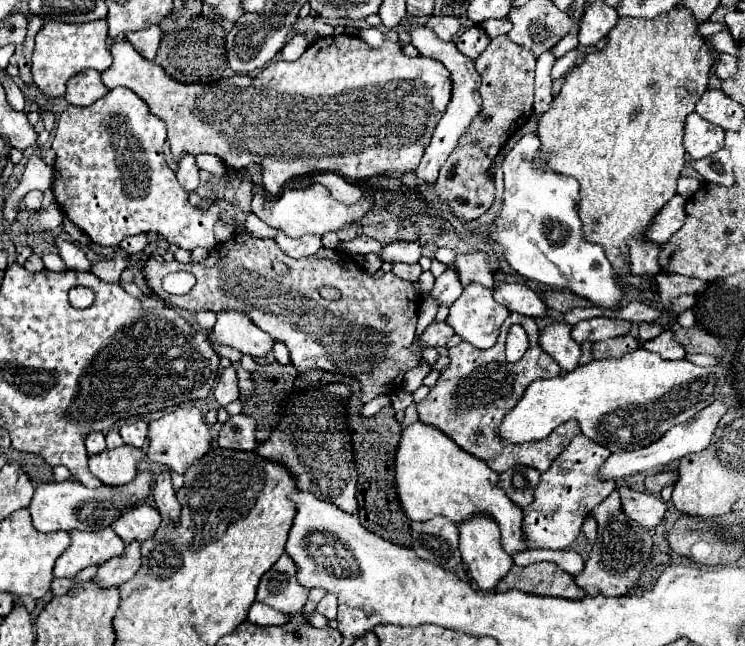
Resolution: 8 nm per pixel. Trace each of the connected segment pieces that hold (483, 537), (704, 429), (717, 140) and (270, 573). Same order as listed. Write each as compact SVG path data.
M475 514L469 520L463 520L457 528L459 528L459 552L461 552L463 562L469 566L469 572L471 572L473 580L477 582L479 590L491 592L495 588L495 584L513 566L511 556L507 552L503 552L503 548L501 548L501 536L499 536L497 522L487 514Z
M715 402L707 408L703 408L695 418L683 422L683 424L677 424L673 426L669 432L663 434L661 440L657 440L655 444L647 446L647 448L639 448L639 450L633 450L633 452L619 452L619 454L611 454L607 458L607 464L603 464L603 476L607 478L613 478L613 480L621 480L625 476L633 476L633 474L639 474L639 472L645 472L645 470L657 470L659 466L665 466L669 462L675 462L675 460L681 460L683 456L687 454L693 454L693 452L701 452L703 448L707 448L711 444L711 438L713 438L713 432L715 432L715 426L719 422L719 418L727 412L727 404L723 402Z
M689 114L685 124L685 150L691 160L701 160L725 146L725 130L709 124L699 114Z
M283 554L261 578L257 588L257 602L267 604L279 612L301 612L309 598L309 588L297 582L297 566L289 554Z

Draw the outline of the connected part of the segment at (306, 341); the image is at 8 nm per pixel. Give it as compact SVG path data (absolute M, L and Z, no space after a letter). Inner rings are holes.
M249 232L233 234L201 264L181 264L177 260L157 262L149 258L143 274L151 290L171 306L187 308L191 312L239 310L247 314L263 332L271 334L271 338L285 342L291 362L301 372L319 368L353 376L361 384L363 402L381 394L393 394L401 386L405 372L421 362L423 348L447 346L455 336L445 320L433 322L419 336L419 356L415 356L411 344L417 336L421 296L415 292L413 282L401 280L391 272L373 278L355 260L349 262L347 258L343 262L343 256L339 254L337 260L321 258L317 254L295 260L283 254L275 240L259 240ZM275 260L289 264L291 274L277 276L271 268ZM177 270L187 270L197 278L197 284L185 296L167 294L161 288L163 276ZM321 286L338 288L341 298L337 302L321 298Z

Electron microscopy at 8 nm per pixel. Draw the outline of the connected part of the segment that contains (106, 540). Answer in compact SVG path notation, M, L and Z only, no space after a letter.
M111 528L99 532L81 532L71 530L71 546L57 558L55 564L55 578L73 578L87 566L103 564L111 556L123 554L123 540L115 536Z

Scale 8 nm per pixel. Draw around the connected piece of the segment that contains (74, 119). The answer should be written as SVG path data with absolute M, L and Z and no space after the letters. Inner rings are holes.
M127 88L109 90L107 96L95 100L91 106L69 105L61 114L53 150L57 156L55 162L55 180L53 190L57 204L61 210L89 234L95 244L101 246L119 246L123 238L141 234L141 232L157 232L183 250L195 250L199 246L213 250L217 246L215 240L215 224L221 220L221 208L217 204L217 212L209 212L209 218L197 208L189 204L189 194L181 188L175 178L175 172L167 166L163 158L163 142L167 138L165 124L161 118L153 116L147 104Z

